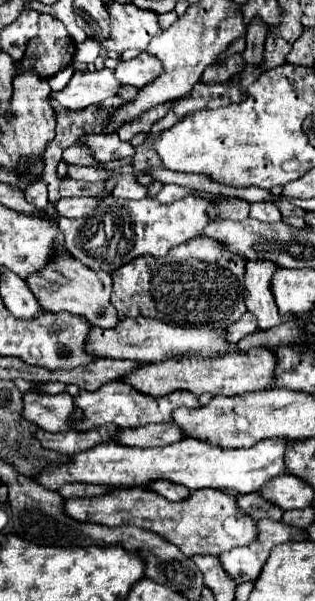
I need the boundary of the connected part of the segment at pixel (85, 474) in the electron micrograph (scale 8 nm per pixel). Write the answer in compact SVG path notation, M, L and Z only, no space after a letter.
M185 437L173 445L141 449L141 447L127 447L119 443L105 443L97 445L85 453L73 455L69 465L57 465L53 469L45 469L39 475L39 483L47 489L57 491L65 483L105 483L117 487L143 487L145 481L155 479L169 479L173 483L181 483L195 489L231 489L237 493L251 493L261 489L273 481L273 477L285 475L285 449L291 441L277 437L265 439L249 449L221 449L219 445L209 445L207 441L197 441L193 437Z

